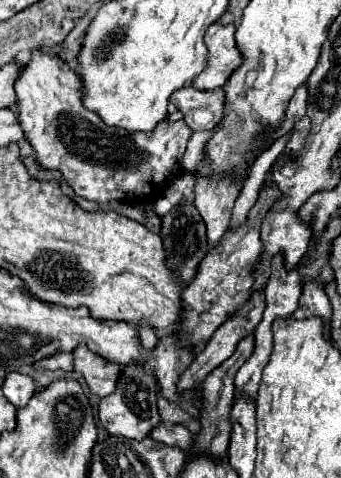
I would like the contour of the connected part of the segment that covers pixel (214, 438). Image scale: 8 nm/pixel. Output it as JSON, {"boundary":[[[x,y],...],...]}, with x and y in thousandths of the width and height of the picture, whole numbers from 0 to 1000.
{"boundary":[[[727,703],[716,707],[692,736],[669,749],[669,757],[651,757],[622,782],[610,782],[610,791],[592,799],[592,854],[587,854],[587,883],[592,883],[592,900],[569,925],[569,933],[557,937],[557,950],[622,950],[633,958],[651,958],[669,950],[669,925],[674,925],[674,904],[680,904],[680,887],[669,883],[669,862],[680,858],[680,837],[686,837],[686,787],[704,774],[704,766],[733,749],[745,732],[745,707]]]}

